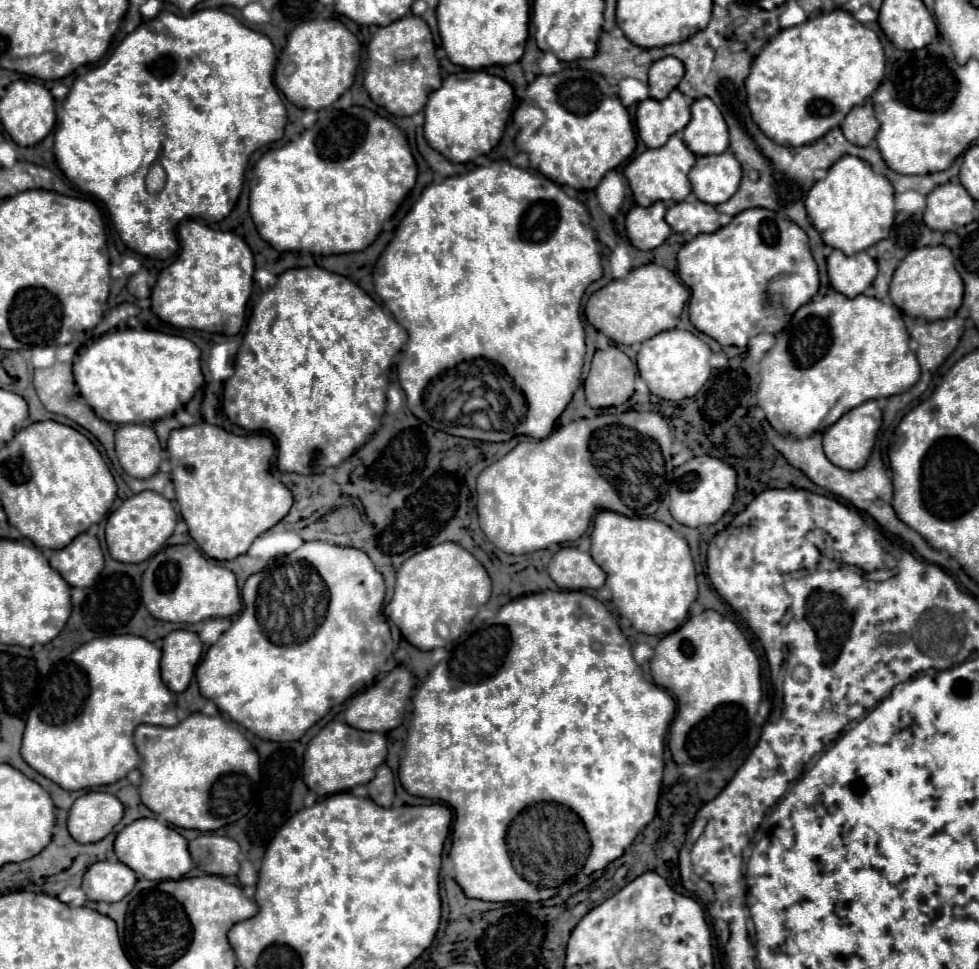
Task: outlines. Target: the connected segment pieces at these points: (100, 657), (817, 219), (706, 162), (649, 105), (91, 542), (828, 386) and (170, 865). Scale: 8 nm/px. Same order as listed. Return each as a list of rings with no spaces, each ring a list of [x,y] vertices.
[[[123,634],[123,636],[101,636],[85,642],[67,658],[51,666],[47,684],[41,692],[39,702],[29,712],[29,728],[23,734],[21,756],[23,760],[43,774],[45,778],[59,784],[63,790],[83,790],[115,784],[125,778],[131,770],[141,764],[141,756],[133,744],[133,732],[139,724],[177,726],[177,706],[173,694],[161,680],[161,648],[153,642]]]
[[[843,156],[829,168],[827,178],[813,184],[807,194],[805,208],[823,242],[845,254],[867,250],[885,240],[897,212],[891,182],[873,172],[865,160],[855,156]]]
[[[727,150],[717,156],[697,156],[689,172],[693,194],[711,206],[729,200],[741,182],[741,164]]]
[[[675,88],[665,100],[647,98],[639,102],[635,112],[637,133],[647,148],[661,148],[671,134],[683,130],[691,120],[689,104]]]
[[[79,534],[69,546],[53,550],[49,564],[69,586],[87,588],[103,570],[103,550],[95,536]]]
[[[829,292],[817,302],[801,306],[785,332],[779,334],[775,346],[761,360],[761,382],[757,402],[765,410],[773,428],[791,436],[809,436],[823,432],[839,420],[847,410],[871,398],[885,398],[909,390],[919,380],[919,362],[909,348],[909,334],[901,310],[889,302],[855,296],[847,298],[839,292]]]
[[[141,818],[125,826],[115,840],[115,854],[123,864],[133,868],[139,878],[147,878],[155,882],[179,880],[193,866],[187,850],[187,840],[177,830],[173,830],[167,822],[155,818]]]

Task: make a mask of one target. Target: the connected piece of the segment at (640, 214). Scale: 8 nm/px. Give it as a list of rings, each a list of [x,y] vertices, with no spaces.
[[[655,202],[649,208],[635,206],[629,210],[625,228],[627,228],[627,238],[631,244],[639,250],[653,250],[661,246],[671,234],[671,226],[665,222],[665,204]]]

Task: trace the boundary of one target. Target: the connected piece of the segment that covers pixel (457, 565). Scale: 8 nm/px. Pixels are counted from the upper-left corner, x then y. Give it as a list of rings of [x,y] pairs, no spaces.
[[[455,542],[425,548],[397,570],[393,600],[385,614],[399,626],[403,638],[419,650],[433,650],[457,640],[479,606],[491,596],[491,578],[483,564]]]

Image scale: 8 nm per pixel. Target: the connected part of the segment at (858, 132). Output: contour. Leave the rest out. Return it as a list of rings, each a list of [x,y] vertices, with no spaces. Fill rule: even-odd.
[[[865,100],[861,106],[853,108],[849,116],[845,116],[845,120],[841,122],[841,132],[851,144],[857,144],[857,146],[871,144],[875,140],[877,128],[879,124],[877,124],[871,100]]]

